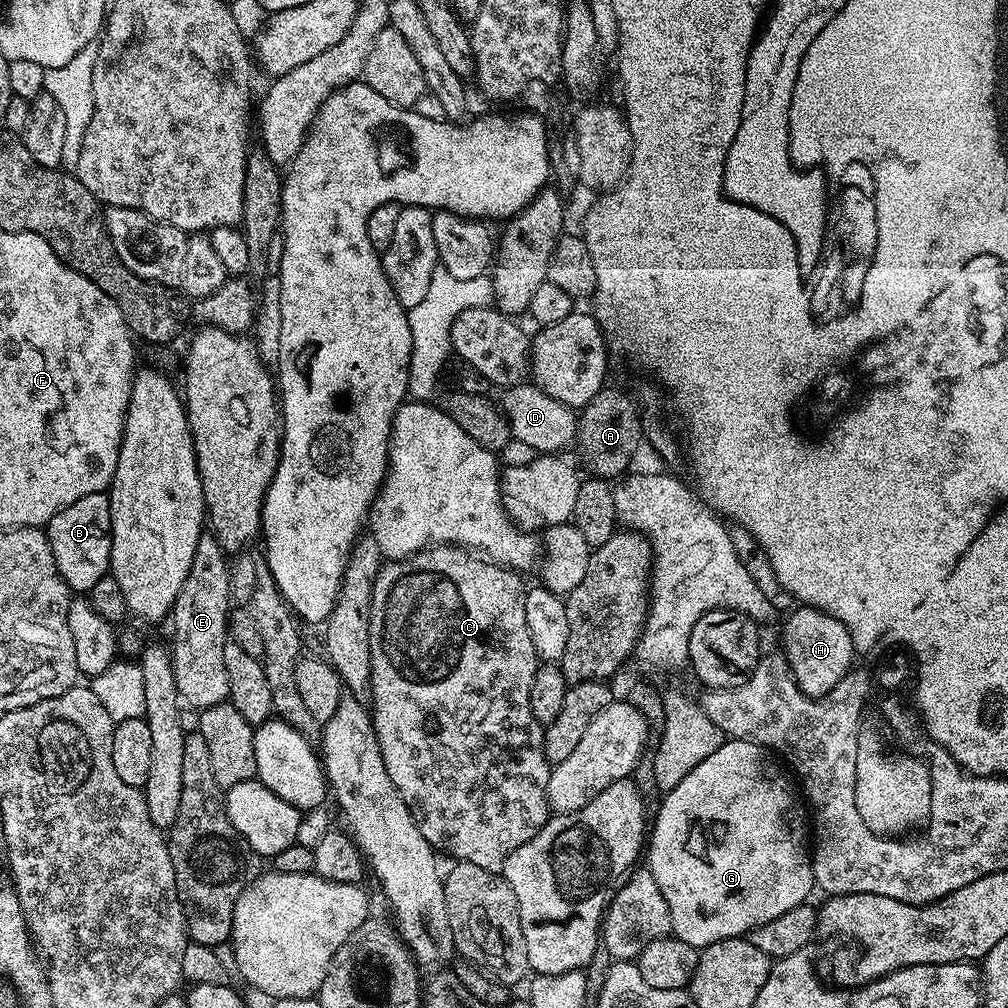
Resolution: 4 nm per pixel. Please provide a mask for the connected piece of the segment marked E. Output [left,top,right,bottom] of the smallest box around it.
[170,534,232,710]

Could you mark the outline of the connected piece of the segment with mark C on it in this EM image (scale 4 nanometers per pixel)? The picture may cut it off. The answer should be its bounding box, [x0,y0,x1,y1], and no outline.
[368,544,552,873]

